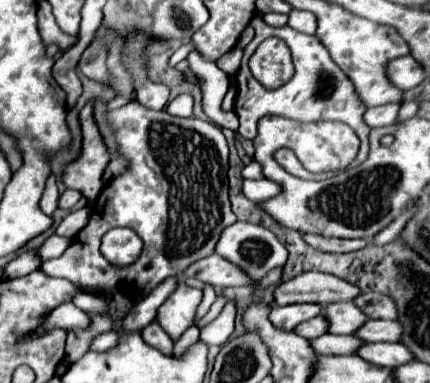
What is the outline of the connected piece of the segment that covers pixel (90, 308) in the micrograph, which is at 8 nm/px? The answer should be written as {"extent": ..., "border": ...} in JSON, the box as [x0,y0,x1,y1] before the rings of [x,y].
{"extent":[73,294,107,314],"border":[[[79,294],[79,296],[73,300],[73,304],[75,304],[77,308],[81,308],[83,312],[87,312],[87,314],[103,314],[103,312],[107,310],[107,302],[105,302],[103,298],[99,298],[99,296],[89,296],[89,294]]]}

